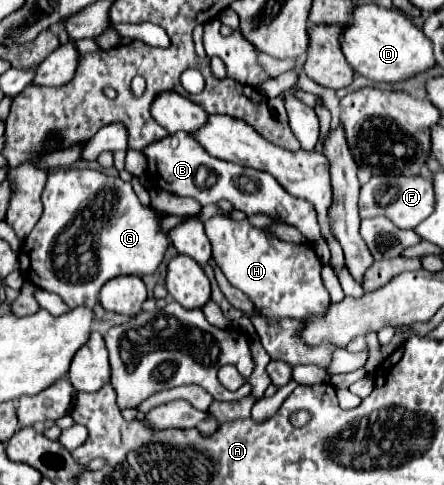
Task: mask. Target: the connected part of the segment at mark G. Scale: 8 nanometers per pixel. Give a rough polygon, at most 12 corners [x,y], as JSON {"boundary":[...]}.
{"boundary":[[55,170],[19,252],[35,288],[97,304],[153,274],[163,218],[129,182]]}

